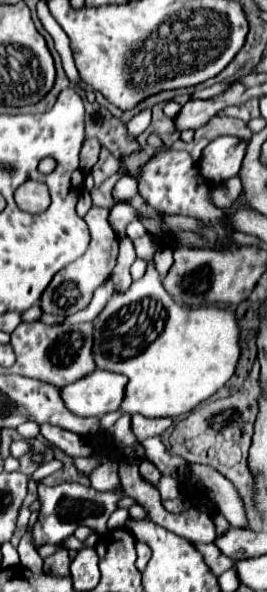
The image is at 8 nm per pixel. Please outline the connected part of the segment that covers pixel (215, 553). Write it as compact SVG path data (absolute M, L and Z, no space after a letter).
M199 544L195 548L203 556L203 560L209 566L209 570L211 570L213 576L221 576L225 570L233 568L233 560L227 558L215 544Z

